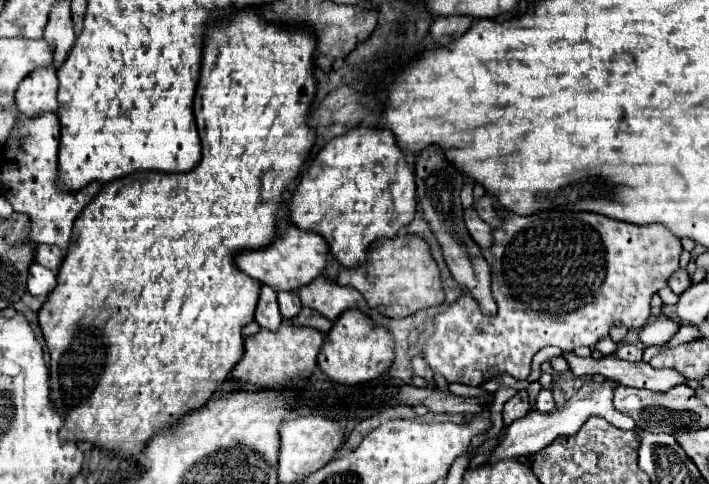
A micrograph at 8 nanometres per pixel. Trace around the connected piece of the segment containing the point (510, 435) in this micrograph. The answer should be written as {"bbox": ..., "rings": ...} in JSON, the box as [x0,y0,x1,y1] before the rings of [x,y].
{"bbox":[489,381,635,463],"rings":[[[607,381],[607,383],[585,383],[583,389],[579,389],[565,405],[557,407],[555,411],[549,411],[549,413],[541,413],[541,411],[529,411],[523,419],[517,419],[515,423],[511,423],[507,427],[507,435],[505,435],[505,441],[501,445],[497,445],[493,449],[493,455],[489,457],[489,463],[495,463],[499,459],[517,459],[519,455],[535,455],[539,453],[543,447],[551,445],[557,437],[561,435],[573,435],[579,431],[579,427],[591,417],[591,415],[599,415],[603,419],[607,419],[613,427],[617,429],[625,429],[625,431],[633,431],[635,429],[635,421],[629,417],[629,415],[623,415],[619,413],[615,407],[613,407],[613,381]]]}

